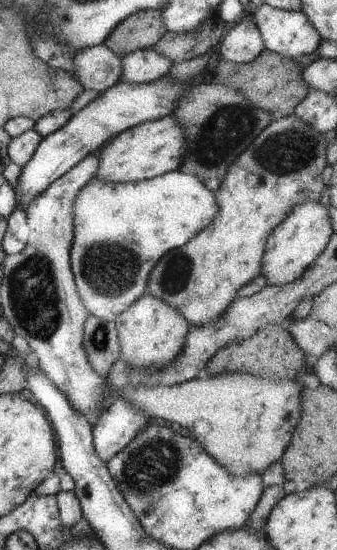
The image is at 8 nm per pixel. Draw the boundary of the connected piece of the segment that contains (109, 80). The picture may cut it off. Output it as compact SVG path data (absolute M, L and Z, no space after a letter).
M104 43L81 49L75 56L73 56L73 64L75 64L75 68L73 68L72 74L77 79L77 82L81 83L84 90L91 89L97 92L103 92L119 83L121 81L121 74L123 74L123 62L121 62L121 56L115 54L113 50L109 50Z

